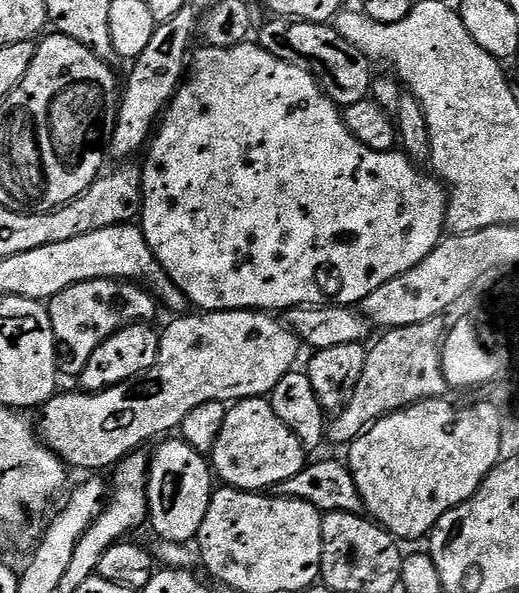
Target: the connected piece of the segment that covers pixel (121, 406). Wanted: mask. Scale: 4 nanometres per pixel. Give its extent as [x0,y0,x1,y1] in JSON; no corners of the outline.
[40,310,300,470]

